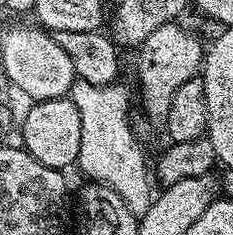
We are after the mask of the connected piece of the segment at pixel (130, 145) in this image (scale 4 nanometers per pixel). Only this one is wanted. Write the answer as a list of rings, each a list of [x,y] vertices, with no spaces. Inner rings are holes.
[[[75,79],[74,84],[70,87],[68,99],[76,106],[76,110],[80,110],[80,154],[78,155],[78,163],[76,165],[77,171],[82,171],[87,181],[95,184],[103,184],[112,190],[116,190],[116,194],[120,194],[120,198],[124,198],[124,206],[128,206],[128,210],[132,210],[132,214],[141,218],[148,210],[152,199],[152,191],[150,192],[150,180],[152,184],[152,172],[146,169],[146,156],[142,153],[142,148],[138,145],[138,140],[134,137],[134,128],[130,125],[130,92],[122,85],[122,82],[115,82],[113,84],[105,84],[104,86],[92,86],[92,82],[84,82],[80,79]]]

